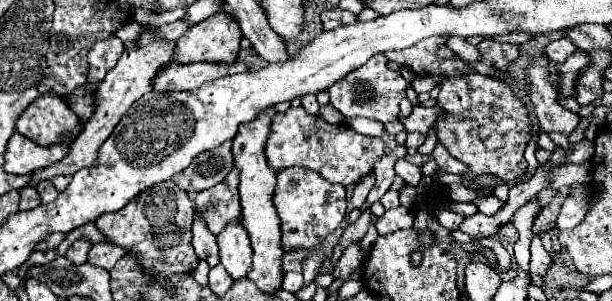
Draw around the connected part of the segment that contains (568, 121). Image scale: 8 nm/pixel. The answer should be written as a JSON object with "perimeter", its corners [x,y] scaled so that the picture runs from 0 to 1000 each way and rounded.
{"perimeter":[[[884,186],[874,199],[874,213],[864,219],[864,233],[861,233],[864,279],[858,286],[858,306],[864,312],[864,332],[874,359],[874,385],[881,399],[884,439],[891,439],[891,445],[917,439],[917,445],[930,452],[933,439],[940,439],[940,425],[946,412],[946,385],[936,379],[933,365],[913,352],[910,312],[894,266],[894,206],[897,206],[897,193]]]}

